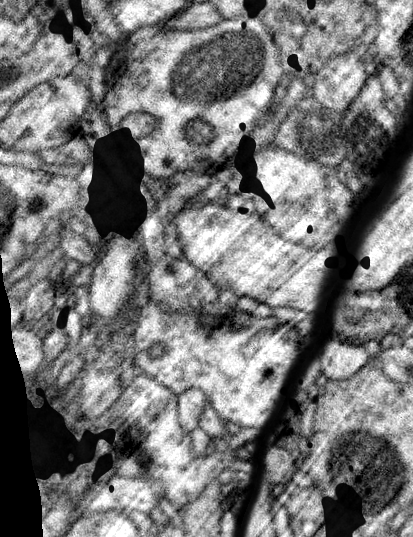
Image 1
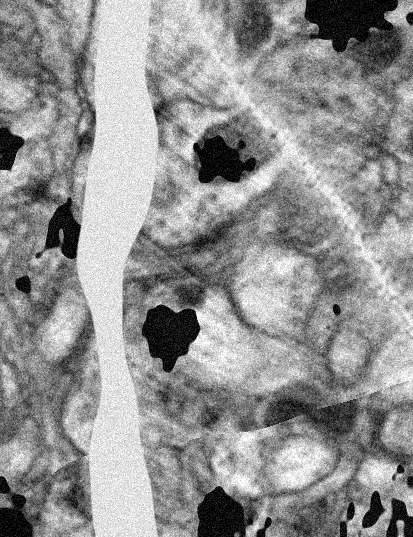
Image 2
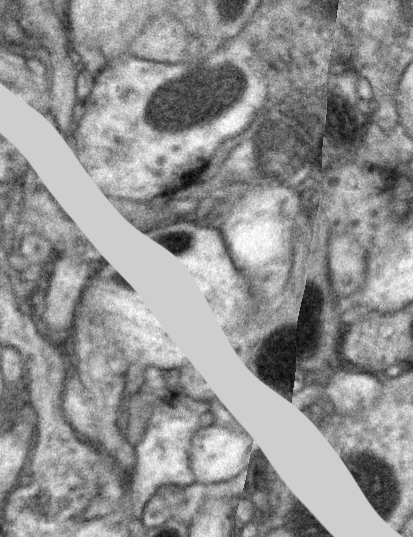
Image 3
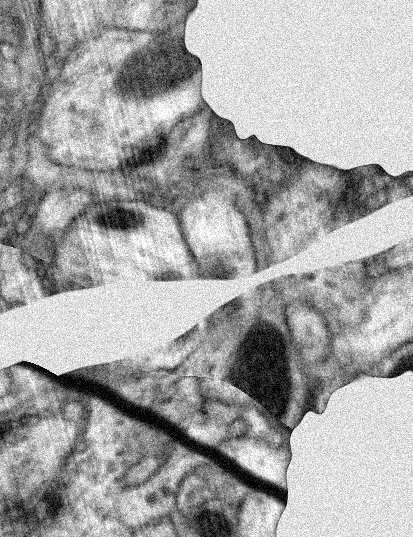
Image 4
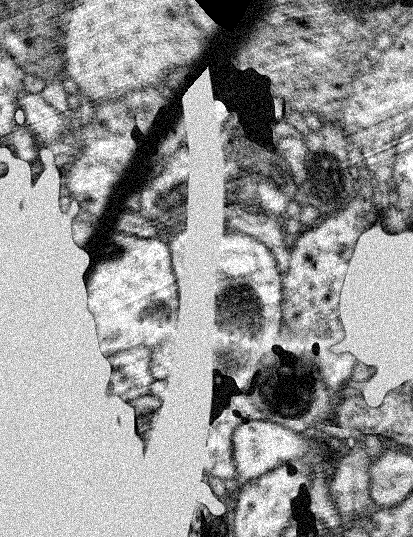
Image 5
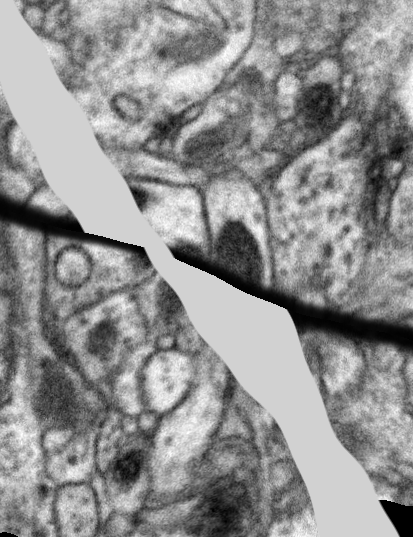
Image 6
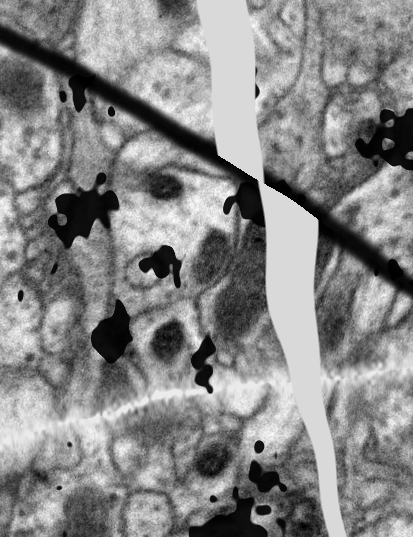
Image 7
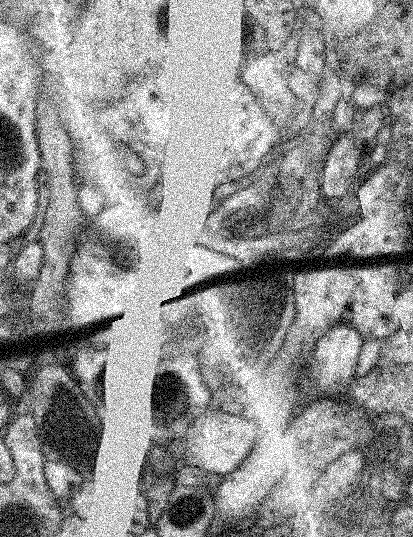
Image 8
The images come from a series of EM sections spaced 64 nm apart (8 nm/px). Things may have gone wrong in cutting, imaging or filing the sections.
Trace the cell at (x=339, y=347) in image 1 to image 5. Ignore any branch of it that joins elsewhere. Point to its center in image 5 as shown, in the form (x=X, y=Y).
(x=397, y=474)

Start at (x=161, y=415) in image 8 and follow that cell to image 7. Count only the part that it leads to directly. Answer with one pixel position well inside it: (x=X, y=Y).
(x=168, y=343)

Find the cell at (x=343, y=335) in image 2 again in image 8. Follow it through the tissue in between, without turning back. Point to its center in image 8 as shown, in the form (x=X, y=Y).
(x=335, y=364)

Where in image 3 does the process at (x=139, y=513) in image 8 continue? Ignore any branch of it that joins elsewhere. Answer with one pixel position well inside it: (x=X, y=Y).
(x=167, y=457)

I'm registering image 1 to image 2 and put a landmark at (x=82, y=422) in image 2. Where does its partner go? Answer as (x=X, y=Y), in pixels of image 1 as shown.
(x=161, y=357)

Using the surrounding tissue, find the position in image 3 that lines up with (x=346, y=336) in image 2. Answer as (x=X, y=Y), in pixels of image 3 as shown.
(x=343, y=227)

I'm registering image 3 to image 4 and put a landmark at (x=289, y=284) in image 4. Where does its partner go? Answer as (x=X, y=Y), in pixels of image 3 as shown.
(x=335, y=234)

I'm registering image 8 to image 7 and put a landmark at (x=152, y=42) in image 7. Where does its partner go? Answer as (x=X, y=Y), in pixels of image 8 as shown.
(x=150, y=52)

